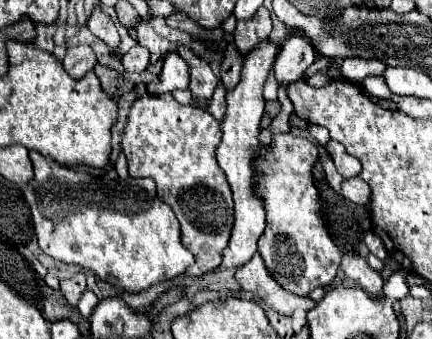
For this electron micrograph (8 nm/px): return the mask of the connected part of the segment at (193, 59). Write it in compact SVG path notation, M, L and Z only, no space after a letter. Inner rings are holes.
M180 45L176 49L176 53L182 55L182 59L190 67L190 85L188 85L188 89L194 95L194 107L206 109L208 101L210 101L210 97L212 97L212 93L214 93L214 89L218 85L218 77L212 73L210 65L204 59L196 57L188 47Z

